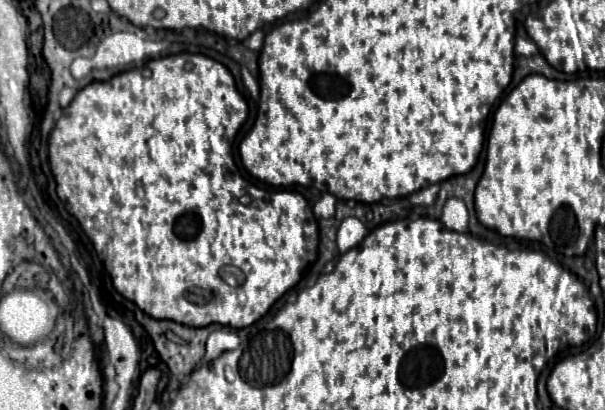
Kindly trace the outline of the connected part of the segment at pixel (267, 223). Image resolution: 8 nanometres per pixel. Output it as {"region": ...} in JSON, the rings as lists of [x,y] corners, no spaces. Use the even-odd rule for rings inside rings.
{"region":[[[180,53],[180,55],[172,55],[172,57],[152,59],[144,67],[124,71],[124,73],[112,77],[110,81],[90,83],[88,87],[78,91],[74,101],[68,105],[68,109],[62,113],[62,117],[56,121],[54,135],[50,135],[48,161],[50,161],[50,169],[52,169],[56,183],[58,183],[58,187],[56,187],[58,197],[62,199],[66,211],[78,219],[84,233],[94,243],[98,257],[104,263],[108,263],[108,271],[110,271],[116,291],[122,297],[126,297],[128,301],[136,303],[146,315],[150,315],[154,319],[170,319],[180,325],[196,327],[196,329],[212,325],[212,323],[218,323],[224,327],[234,327],[234,329],[250,327],[252,323],[256,323],[256,319],[264,317],[268,313],[268,309],[288,289],[292,289],[302,279],[304,271],[318,257],[318,221],[316,221],[314,213],[310,211],[308,201],[300,193],[264,191],[264,189],[258,189],[256,185],[248,183],[246,179],[242,179],[242,175],[234,163],[234,157],[232,157],[232,143],[234,143],[240,127],[244,125],[246,117],[248,117],[248,105],[246,105],[244,97],[238,93],[234,77],[230,75],[230,71],[222,63],[218,63],[210,57],[204,57],[204,55]],[[224,265],[240,267],[242,273],[246,275],[244,285],[240,285],[236,289],[226,285],[218,275],[220,267],[224,267]],[[196,287],[200,287],[204,291],[214,291],[216,297],[210,301],[204,301],[204,297],[196,297]]]}

